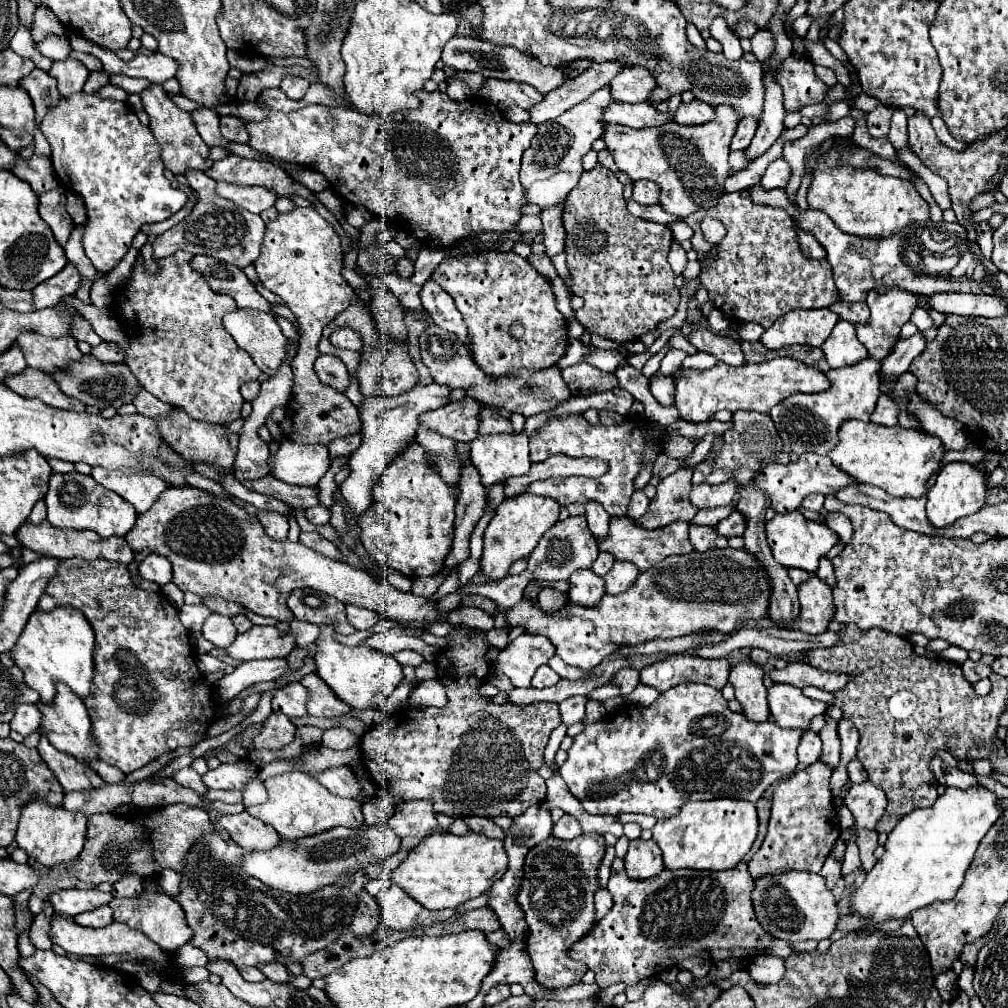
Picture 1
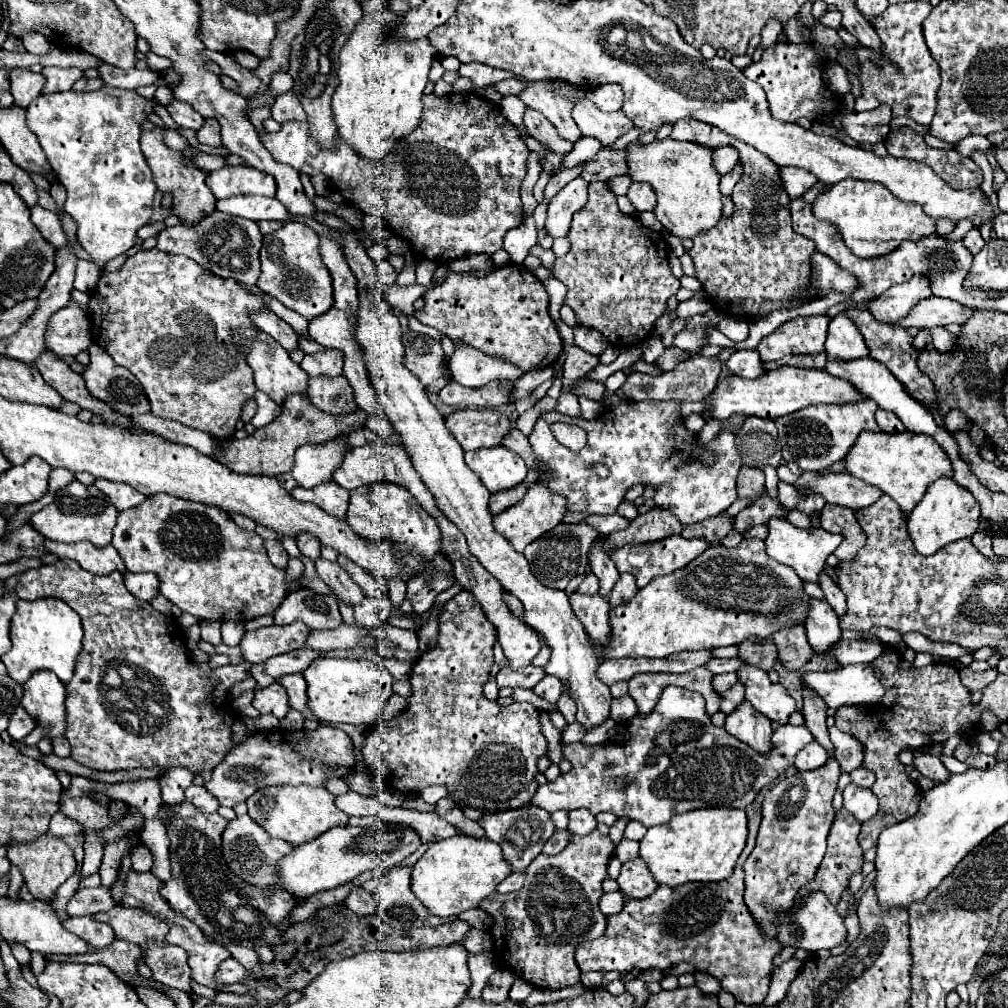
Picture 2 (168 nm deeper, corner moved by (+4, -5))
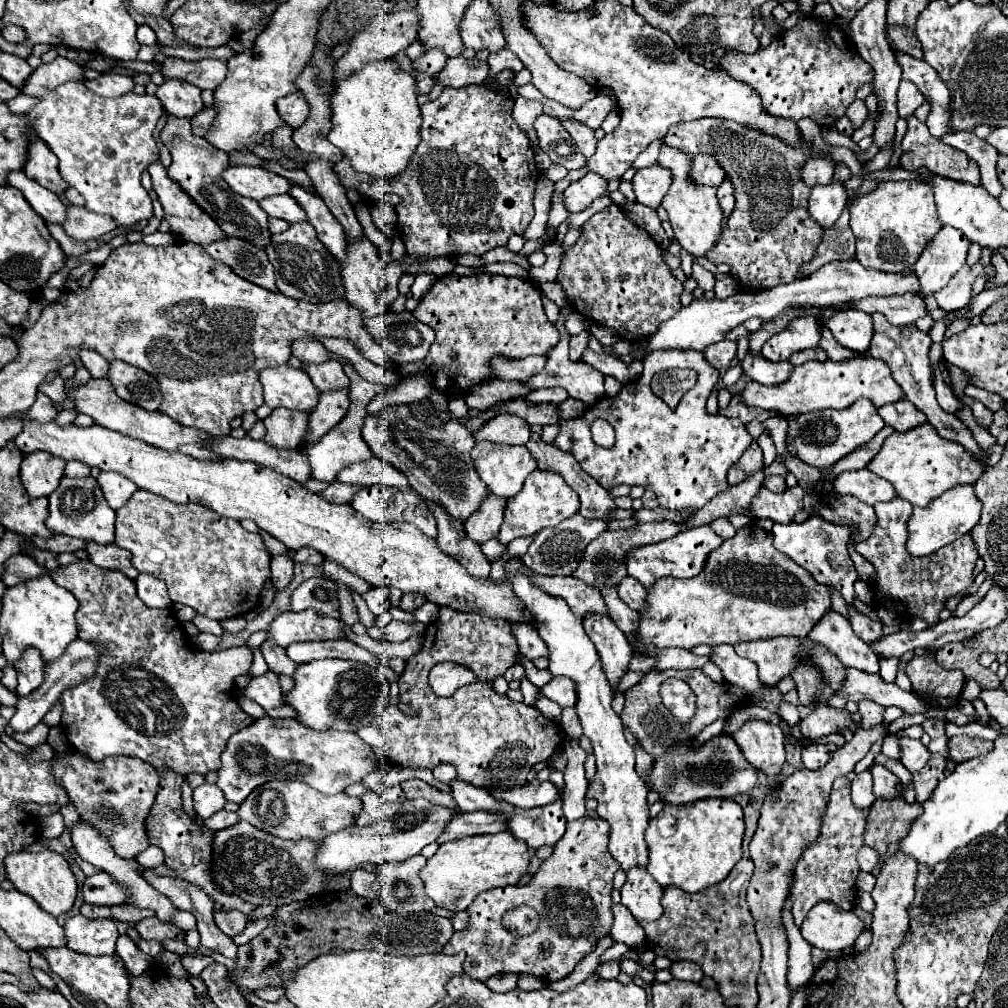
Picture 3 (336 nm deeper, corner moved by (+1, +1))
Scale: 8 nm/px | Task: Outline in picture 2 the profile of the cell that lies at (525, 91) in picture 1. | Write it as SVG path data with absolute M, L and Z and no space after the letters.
M527 108L527 110L525 110L525 116L523 116L523 122L525 122L525 128L529 130L529 134L531 134L535 140L547 144L553 152L565 154L565 152L569 152L569 150L573 148L573 144L571 144L569 140L561 140L561 138L559 138L555 126L553 126L541 112Z

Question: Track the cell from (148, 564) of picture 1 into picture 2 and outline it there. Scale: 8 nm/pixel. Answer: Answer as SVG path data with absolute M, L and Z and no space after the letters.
M141 572L141 574L125 574L125 586L127 590L139 598L139 600L151 600L159 592L159 582L153 572Z

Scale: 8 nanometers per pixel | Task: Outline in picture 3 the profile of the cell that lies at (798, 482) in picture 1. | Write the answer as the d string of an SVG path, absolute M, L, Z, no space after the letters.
M868 468L838 474L838 478L834 480L834 488L840 494L856 496L858 500L870 506L874 506L876 502L886 502L896 498L894 486L888 480L872 474Z

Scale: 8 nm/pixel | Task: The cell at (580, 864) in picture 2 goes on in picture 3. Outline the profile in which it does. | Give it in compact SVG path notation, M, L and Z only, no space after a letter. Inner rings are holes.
M584 816L580 820L566 824L566 834L554 844L552 856L540 866L536 876L526 886L504 886L494 888L484 894L480 894L472 906L468 908L470 920L468 926L460 932L452 934L452 940L448 940L444 954L458 954L464 952L464 972L480 982L486 982L490 976L498 972L514 972L514 974L534 974L546 982L562 980L566 978L574 966L588 954L592 948L596 948L598 940L610 934L612 928L612 878L618 870L616 860L612 860L608 852L608 834L610 826L600 820L598 816ZM528 904L532 906L540 916L540 928L530 936L514 936L508 930L504 932L502 926L502 914L514 906Z

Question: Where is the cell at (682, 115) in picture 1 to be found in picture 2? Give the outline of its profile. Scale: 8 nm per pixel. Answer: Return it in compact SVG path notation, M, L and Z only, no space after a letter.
M693 118L675 122L671 138L697 142L709 148L731 144L739 150L739 162L743 164L743 194L731 194L735 204L733 214L723 216L713 230L697 234L689 250L695 262L695 276L713 308L723 316L751 320L765 318L775 310L805 304L805 298L799 294L811 284L809 256L815 252L815 244L791 228L791 198L781 188L779 168L765 158L765 154L753 150L753 146Z

